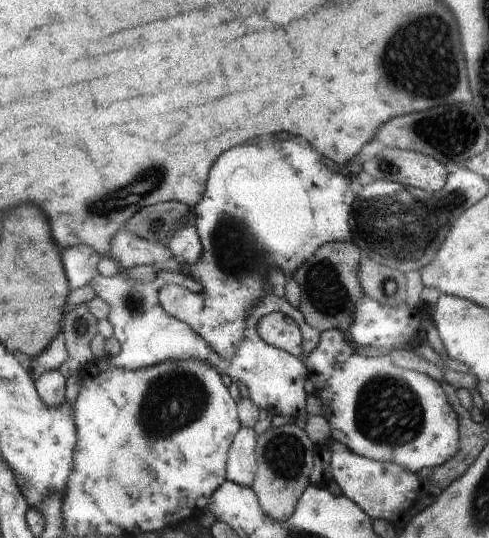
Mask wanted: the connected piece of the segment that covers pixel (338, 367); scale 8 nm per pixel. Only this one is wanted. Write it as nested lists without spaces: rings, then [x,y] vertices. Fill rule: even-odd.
[[[281,312],[266,315],[258,327],[261,337],[269,344],[297,357],[302,357],[308,369],[308,379],[314,383],[315,395],[323,405],[323,415],[331,426],[333,439],[343,442],[351,451],[372,460],[398,463],[416,474],[425,467],[443,465],[458,454],[460,448],[460,415],[451,405],[442,383],[425,372],[406,370],[399,367],[389,355],[392,351],[383,351],[380,356],[365,356],[357,353],[338,329],[324,331],[319,345],[310,353],[304,354],[304,337],[299,324],[290,316]]]

